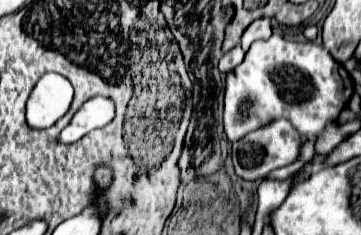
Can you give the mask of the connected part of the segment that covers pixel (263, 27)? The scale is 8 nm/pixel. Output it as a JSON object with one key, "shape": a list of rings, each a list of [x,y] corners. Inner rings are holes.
{"shape":[[[256,19],[254,23],[248,25],[248,29],[244,31],[244,39],[242,39],[242,49],[246,51],[254,41],[258,39],[268,39],[272,35],[272,27],[270,27],[270,19]]]}

